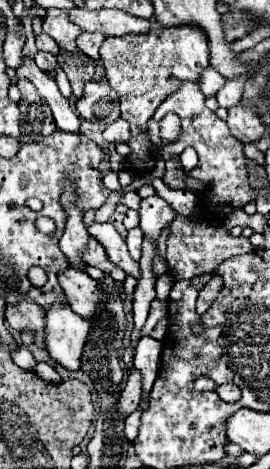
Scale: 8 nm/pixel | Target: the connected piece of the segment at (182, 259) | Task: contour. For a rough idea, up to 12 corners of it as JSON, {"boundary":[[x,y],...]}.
{"boundary":[[178,214],[166,262],[174,280],[212,274],[254,252],[222,224]]}

